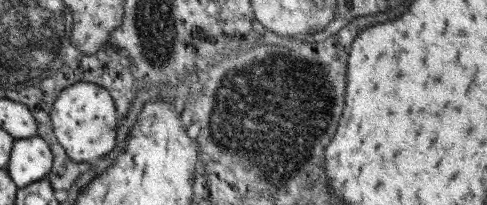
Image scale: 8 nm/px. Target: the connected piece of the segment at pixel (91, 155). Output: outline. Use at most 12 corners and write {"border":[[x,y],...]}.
{"border":[[78,82],[54,102],[58,142],[74,162],[116,146],[108,90]]}

